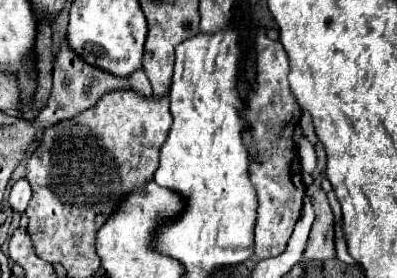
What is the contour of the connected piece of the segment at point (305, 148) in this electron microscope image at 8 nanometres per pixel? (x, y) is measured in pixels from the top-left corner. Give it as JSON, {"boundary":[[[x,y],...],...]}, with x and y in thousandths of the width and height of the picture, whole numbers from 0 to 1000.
{"boundary":[[[761,489],[746,518],[746,540],[751,540],[751,576],[756,576],[756,597],[761,597],[761,619],[791,619],[796,604],[796,554],[791,554],[791,525],[786,511]]]}

